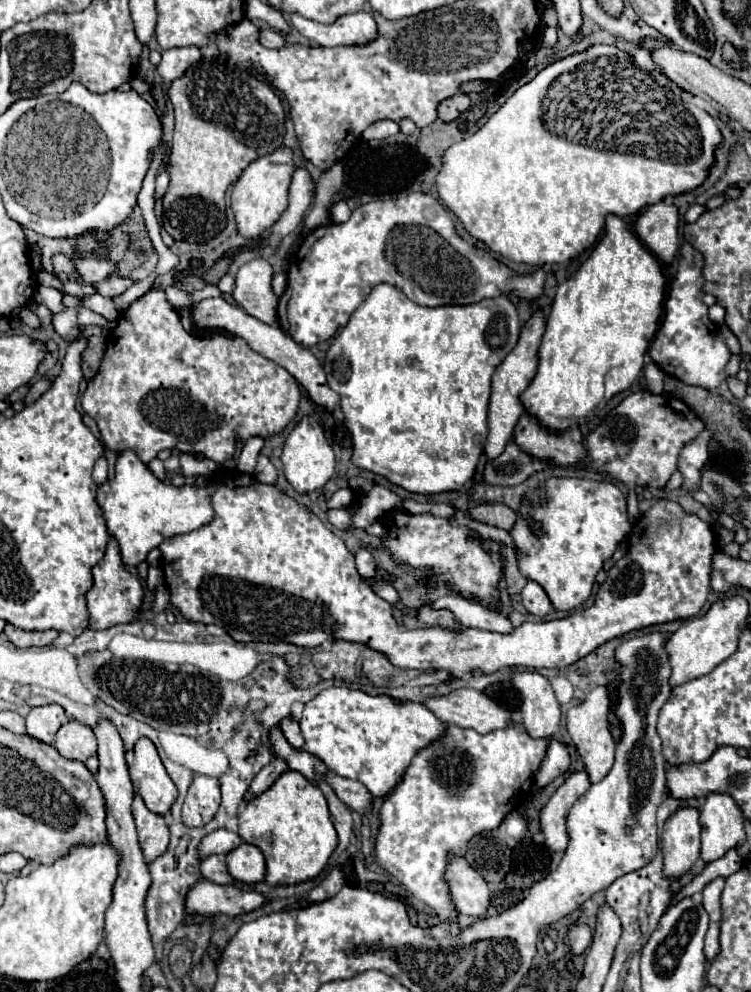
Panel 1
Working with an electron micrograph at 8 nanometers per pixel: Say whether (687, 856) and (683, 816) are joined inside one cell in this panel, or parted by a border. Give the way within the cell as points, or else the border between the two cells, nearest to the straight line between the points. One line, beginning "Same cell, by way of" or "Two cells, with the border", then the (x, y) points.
Same cell, by way of (681, 847), (679, 837)

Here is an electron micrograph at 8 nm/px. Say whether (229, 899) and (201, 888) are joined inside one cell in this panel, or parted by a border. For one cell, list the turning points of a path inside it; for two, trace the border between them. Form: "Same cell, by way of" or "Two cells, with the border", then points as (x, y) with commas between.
Same cell, by way of (217, 890)

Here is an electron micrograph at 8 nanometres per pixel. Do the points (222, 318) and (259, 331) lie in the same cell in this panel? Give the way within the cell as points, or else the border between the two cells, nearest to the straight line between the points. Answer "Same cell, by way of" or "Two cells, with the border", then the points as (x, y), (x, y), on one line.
Same cell, by way of (226, 318)

